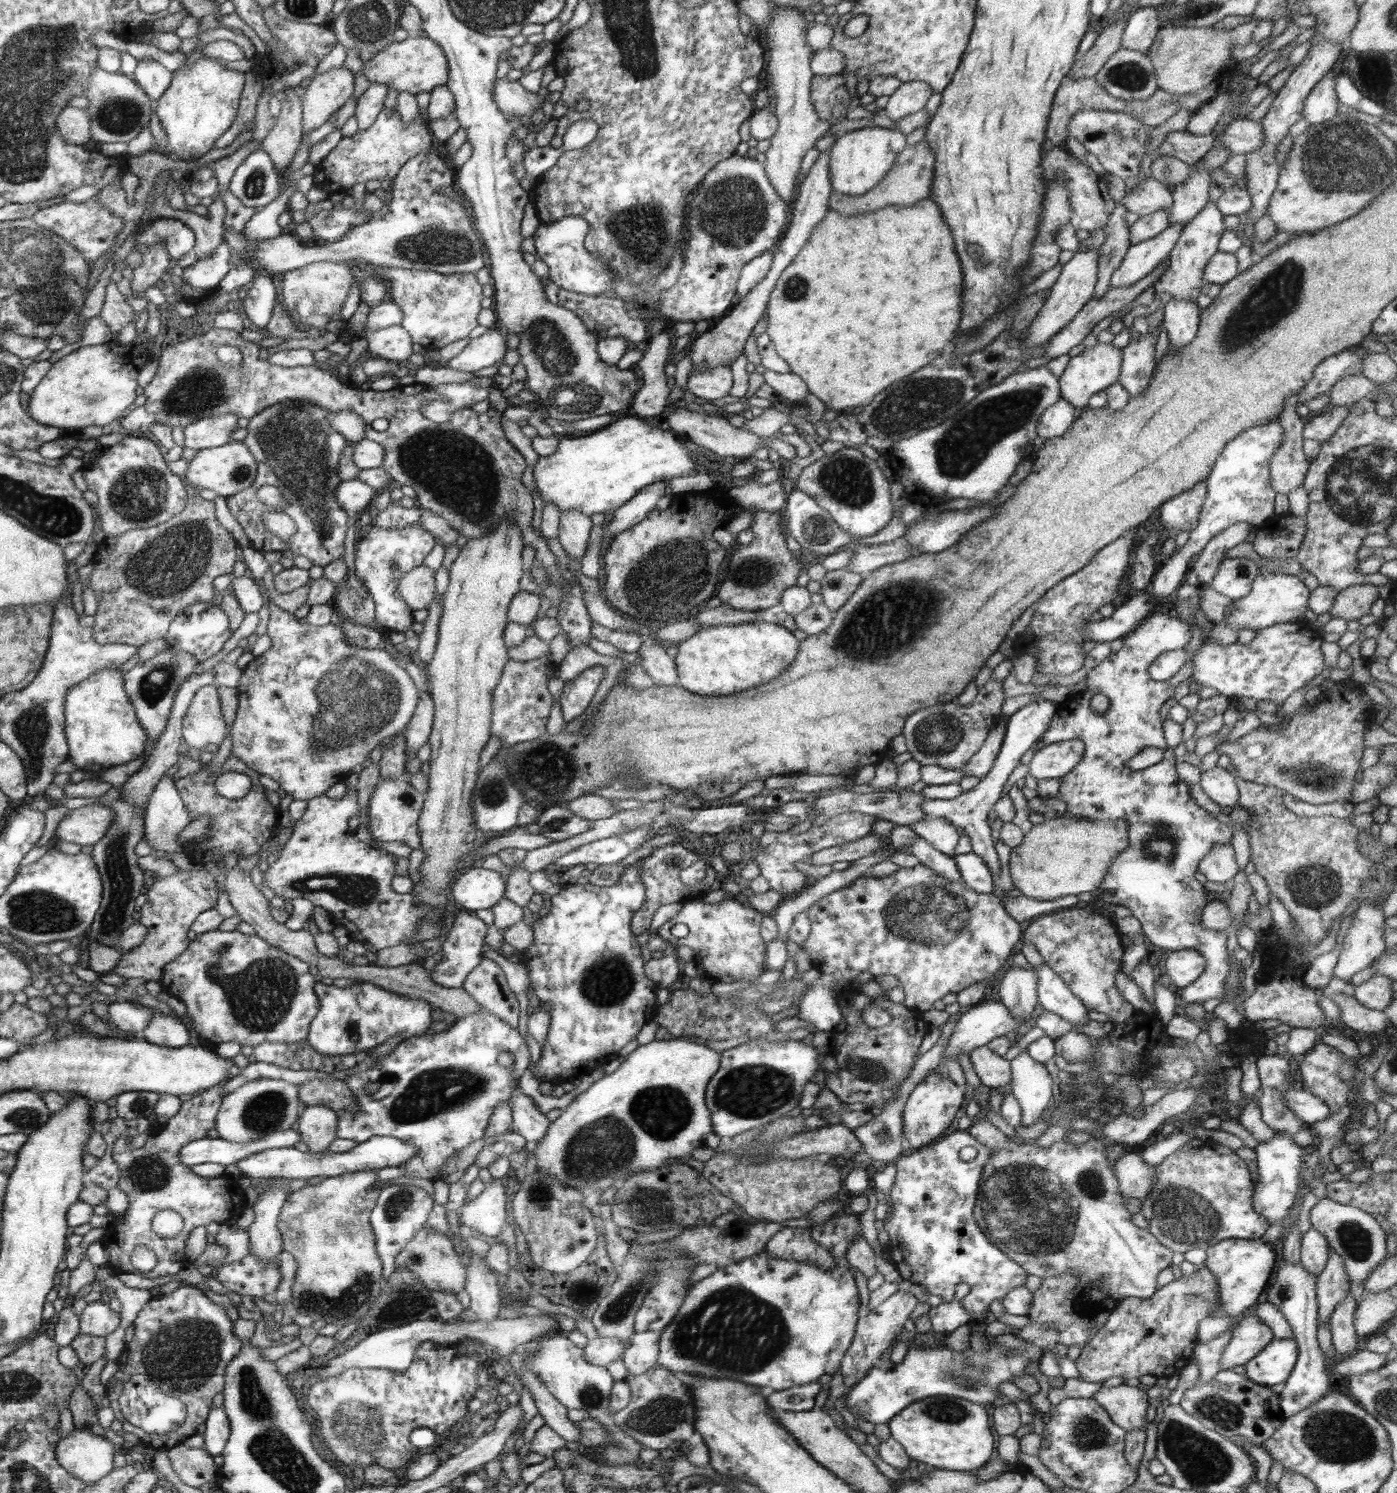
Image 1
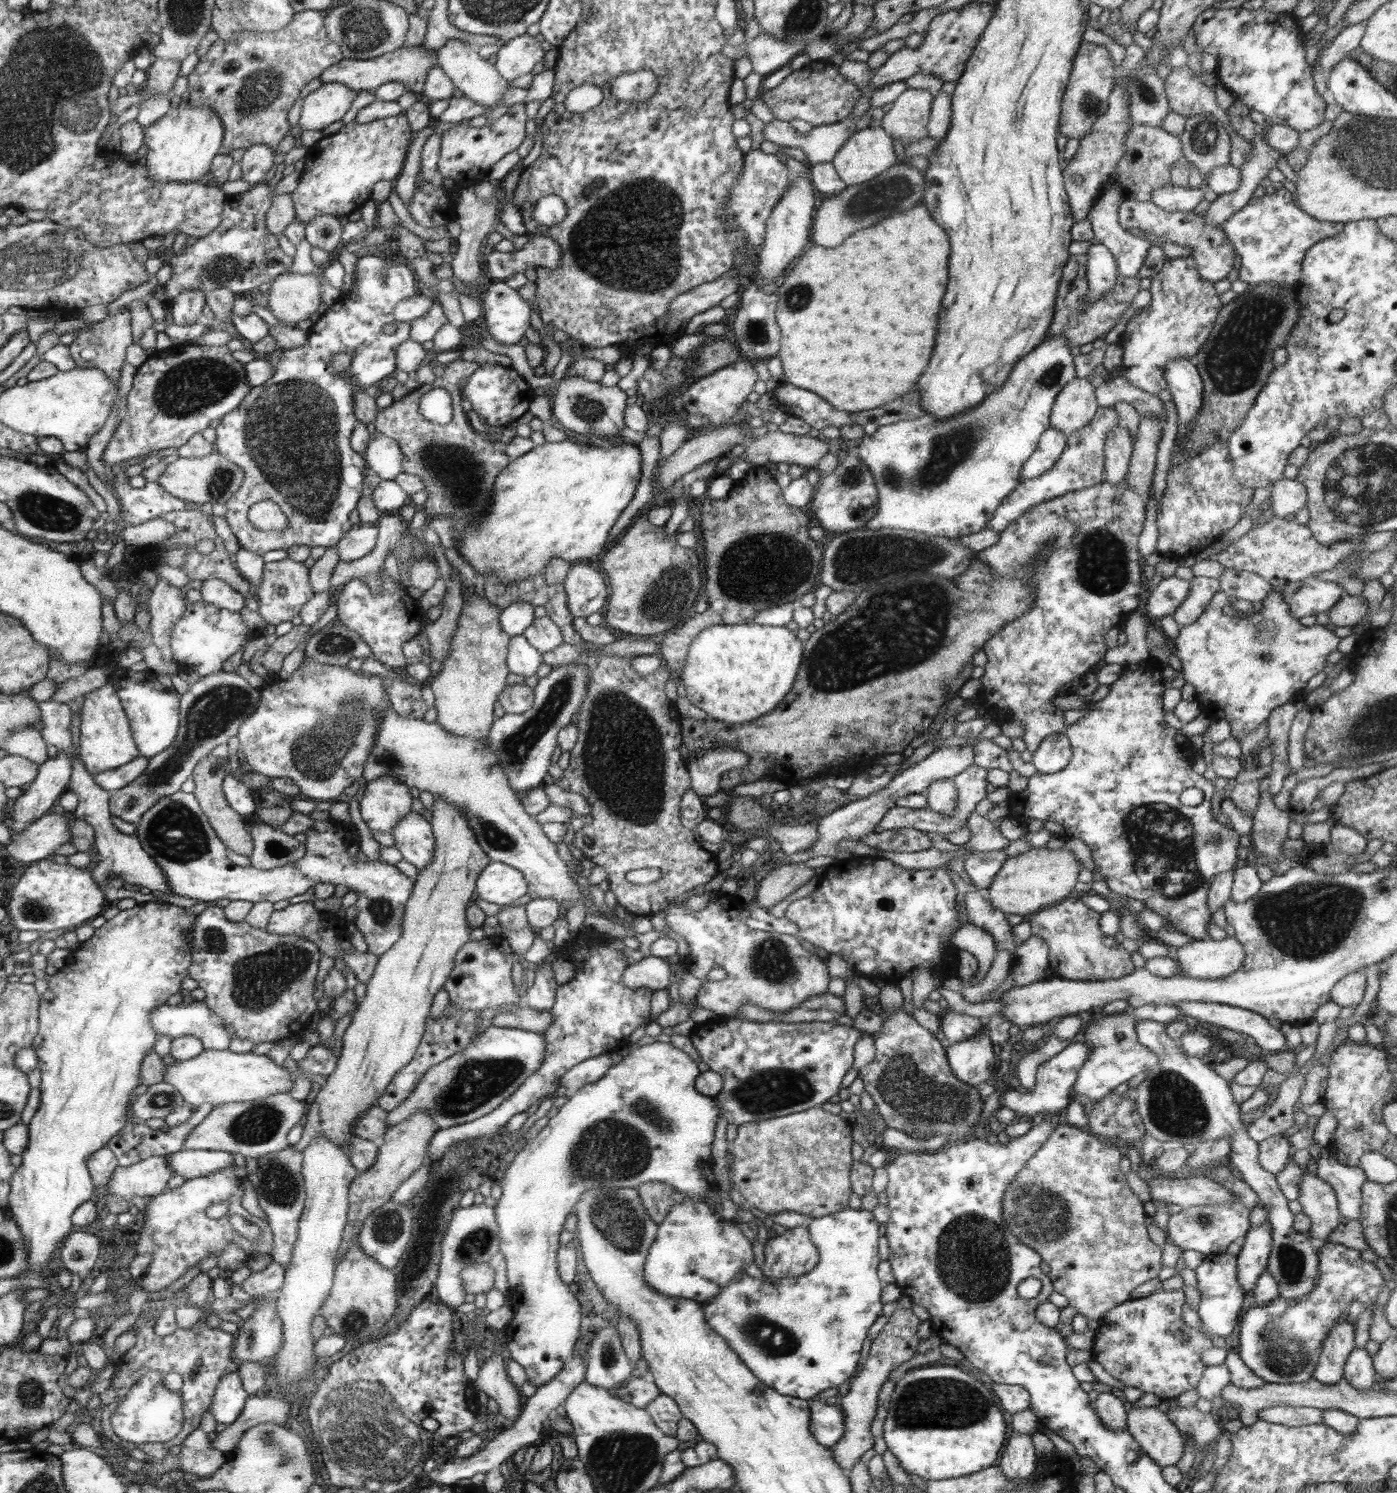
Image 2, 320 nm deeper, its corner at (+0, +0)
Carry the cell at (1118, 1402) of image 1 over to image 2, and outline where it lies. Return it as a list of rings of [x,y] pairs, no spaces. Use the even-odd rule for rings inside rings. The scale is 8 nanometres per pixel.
[[[1132,1405],[1127,1413],[1126,1429],[1158,1466],[1176,1466],[1180,1462],[1185,1440],[1179,1428],[1158,1407]]]

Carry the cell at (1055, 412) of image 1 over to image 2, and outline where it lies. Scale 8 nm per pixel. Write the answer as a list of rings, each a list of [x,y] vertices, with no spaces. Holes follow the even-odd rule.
[[[1057,428],[1045,430],[1038,441],[1037,449],[1030,455],[1021,470],[1022,480],[1036,478],[1050,470],[1060,458],[1067,443],[1066,434]]]

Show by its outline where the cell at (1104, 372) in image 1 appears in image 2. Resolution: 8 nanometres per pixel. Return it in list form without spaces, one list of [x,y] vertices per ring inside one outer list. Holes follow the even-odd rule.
[[[1074,378],[1062,388],[1054,401],[1050,426],[1061,430],[1067,437],[1086,426],[1094,418],[1099,407],[1094,386],[1087,378]]]

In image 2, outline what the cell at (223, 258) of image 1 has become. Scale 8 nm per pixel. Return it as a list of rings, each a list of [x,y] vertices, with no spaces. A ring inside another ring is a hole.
[[[198,289],[182,291],[176,299],[168,304],[174,325],[178,327],[196,325],[202,321],[202,308],[207,305],[205,294]]]

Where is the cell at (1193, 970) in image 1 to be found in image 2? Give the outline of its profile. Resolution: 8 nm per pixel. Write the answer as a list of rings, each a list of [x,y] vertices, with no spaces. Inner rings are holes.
[[[1234,937],[1224,940],[1193,941],[1173,951],[1182,974],[1204,980],[1216,980],[1234,974],[1244,966],[1245,948]]]

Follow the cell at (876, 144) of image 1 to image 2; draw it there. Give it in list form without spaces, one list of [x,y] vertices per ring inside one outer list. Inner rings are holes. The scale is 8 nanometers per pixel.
[[[869,126],[854,131],[831,163],[847,186],[852,186],[878,176],[881,172],[899,163],[899,160],[894,153],[893,138],[882,127]]]

